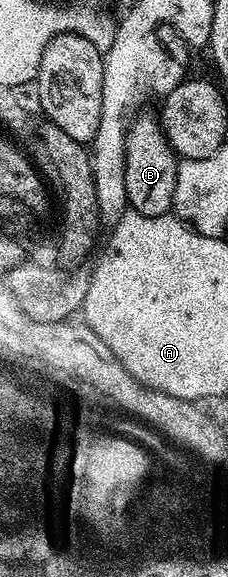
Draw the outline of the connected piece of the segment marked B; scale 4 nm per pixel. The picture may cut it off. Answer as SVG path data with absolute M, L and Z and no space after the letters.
M155 115L135 117L125 138L125 186L129 207L146 217L165 216L173 209L180 160Z

